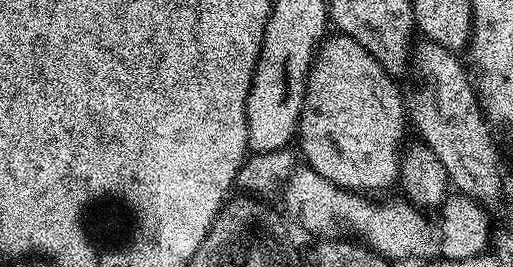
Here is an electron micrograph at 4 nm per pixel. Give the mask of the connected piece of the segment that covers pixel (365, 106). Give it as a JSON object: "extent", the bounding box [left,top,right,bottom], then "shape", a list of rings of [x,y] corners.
{"extent":[297,33,409,193],"shape":[[[342,33],[328,34],[320,42],[311,71],[307,75],[307,92],[303,98],[303,111],[299,115],[297,144],[303,150],[306,166],[313,168],[321,177],[333,181],[346,191],[372,193],[395,187],[399,178],[399,156],[404,146],[403,134],[409,131],[409,116],[405,95],[396,80],[353,37]]]}

